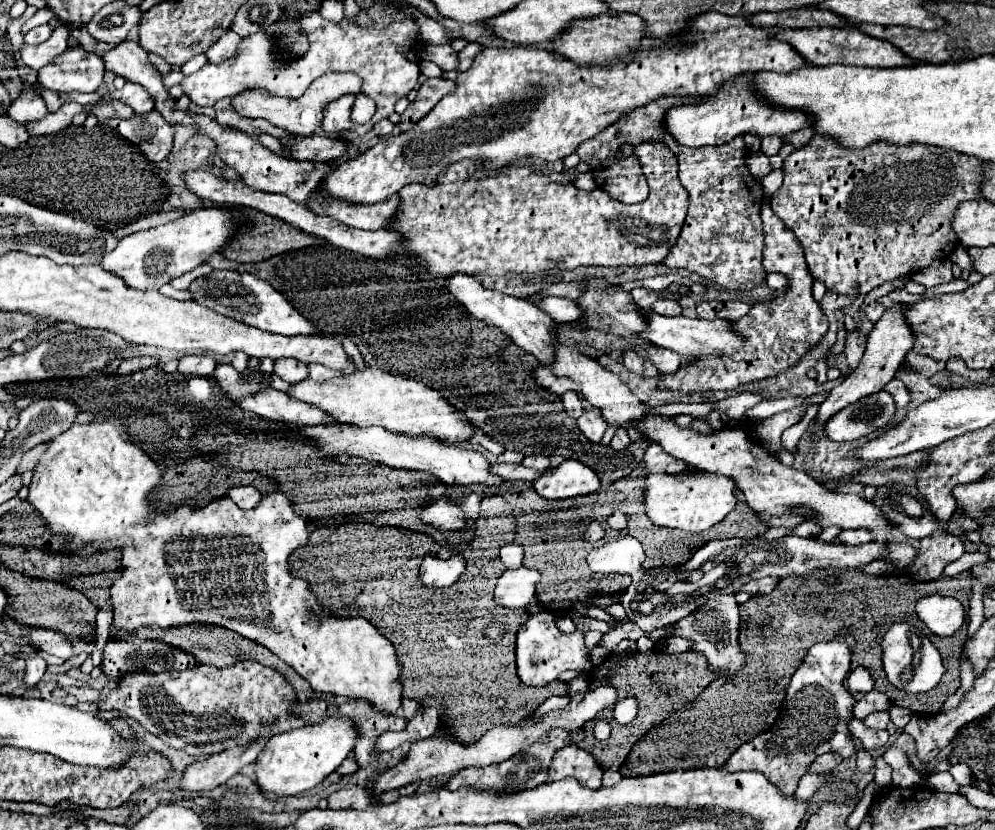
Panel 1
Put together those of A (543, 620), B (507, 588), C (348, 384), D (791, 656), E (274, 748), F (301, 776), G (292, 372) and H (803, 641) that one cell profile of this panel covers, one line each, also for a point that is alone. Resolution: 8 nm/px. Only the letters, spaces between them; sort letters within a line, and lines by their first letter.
A
B
C
D H
E F
G

